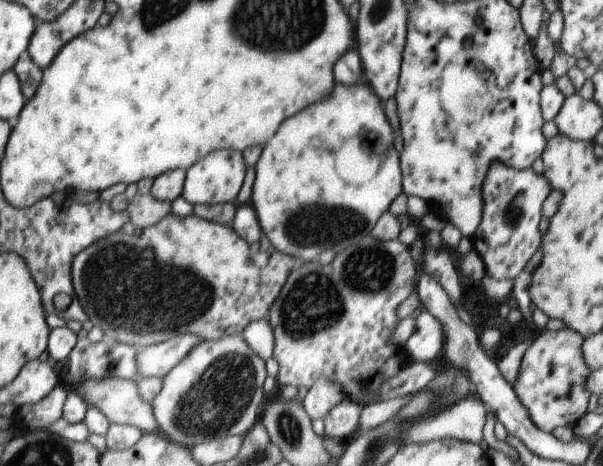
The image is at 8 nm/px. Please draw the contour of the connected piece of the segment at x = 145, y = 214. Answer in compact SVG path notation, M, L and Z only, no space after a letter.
M136 193L127 204L129 221L136 231L156 224L160 218L170 213L170 203L162 202L146 194Z

